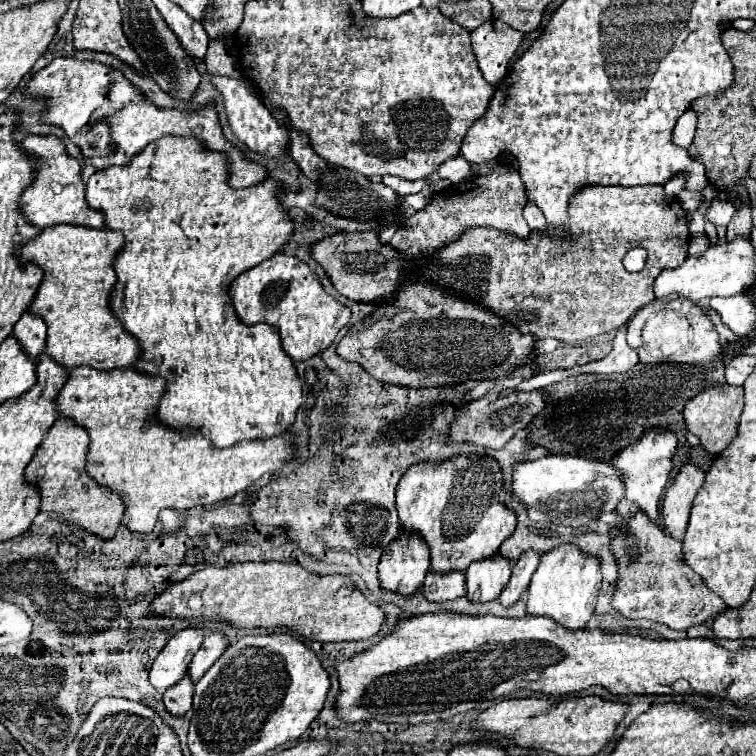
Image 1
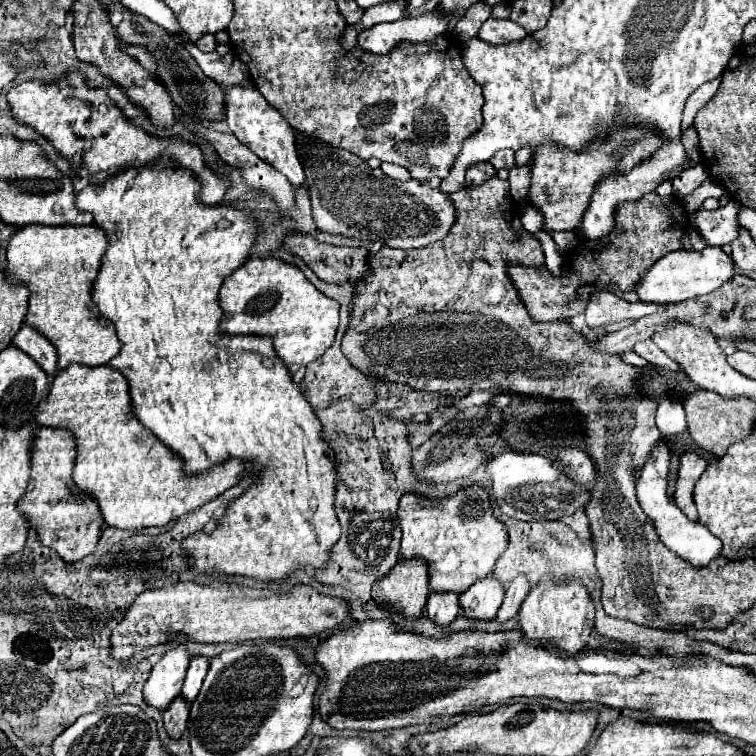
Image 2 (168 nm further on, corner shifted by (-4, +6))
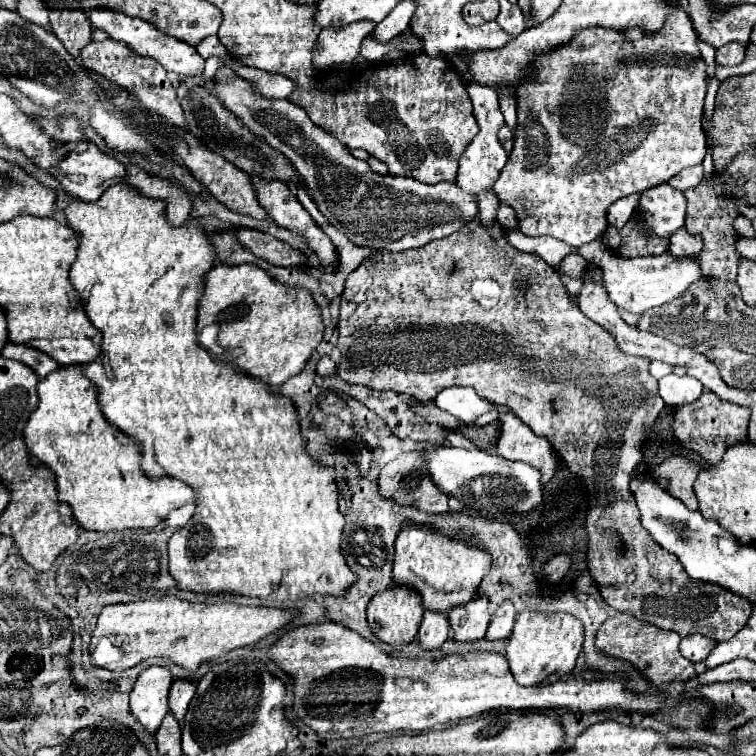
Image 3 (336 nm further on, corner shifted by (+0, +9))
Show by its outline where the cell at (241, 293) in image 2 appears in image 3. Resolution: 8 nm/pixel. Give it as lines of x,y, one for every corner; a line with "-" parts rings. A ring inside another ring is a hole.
214,265
212,271
208,271
204,279
204,289
198,299
198,319
196,319
196,331
200,333
206,325
218,325
218,345
226,351
236,351
240,357
234,359
234,365
240,373
262,381
264,385
282,385
286,379
298,375
314,347
322,341
322,317
320,309
314,305
314,299
310,291
306,289
288,289
276,283
264,269
256,265

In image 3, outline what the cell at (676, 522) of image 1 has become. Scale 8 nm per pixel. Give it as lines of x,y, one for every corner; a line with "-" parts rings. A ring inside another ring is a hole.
670,457
652,471
652,479
666,479
666,491
672,497
680,499
688,509
698,509
698,501
692,489
698,471
700,469
686,457

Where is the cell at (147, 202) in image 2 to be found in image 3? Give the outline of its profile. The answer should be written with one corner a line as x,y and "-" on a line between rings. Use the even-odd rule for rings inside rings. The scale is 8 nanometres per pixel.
114,185
104,191
102,199
96,203
82,203
78,199
72,199
66,207
66,221
70,229
78,235
78,251
76,259
70,265
70,283
78,293
88,291
88,301
80,296
84,311
88,319
92,319
92,325
102,333
100,343
100,357
80,365
82,373
96,385
98,389
98,405
102,415
108,423
112,423
116,429
126,433
128,437
136,439
142,447
142,473
150,479
160,477
172,477
180,479
186,485
194,489
196,499
196,511
192,519
180,527
170,539
168,539
168,559
170,559
170,575
176,579
176,585
180,589
196,591
196,593
232,593
232,595
246,595
246,597
262,597
272,601
286,601
286,599
304,599
304,597
338,597
344,595
358,577
350,571
346,565
346,559
342,555
340,543
342,543
342,531
344,531
344,517
338,511
338,499
336,499
336,483
334,483
334,471
322,469
314,465
310,455
304,451
300,427
298,427
298,413
294,409
294,403
290,399
284,399
278,393
272,393
270,387
258,383
256,379
250,379
248,375
240,375
234,371
232,363
216,361
208,355
206,349
200,349
196,343
196,305
198,295
202,293
204,275
210,271
210,267
216,263
216,253
212,245
206,239
206,233
198,227
198,219
186,221
186,225
174,229
166,223
164,217
166,203
160,199
148,199
140,195
138,191
132,191
128,185

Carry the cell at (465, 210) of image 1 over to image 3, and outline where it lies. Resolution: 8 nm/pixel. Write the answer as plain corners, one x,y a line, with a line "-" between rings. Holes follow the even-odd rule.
478,217
472,219
468,225
464,225
458,233
448,235
446,239
428,243
424,247
418,249
408,249
408,251
400,251
400,253
390,253
390,251
376,251
368,261
364,261
356,271
352,271
348,275
348,279
344,281
344,291
340,297
340,317
338,317
338,349
340,349
340,363
336,367
336,375
348,383
358,383
358,385
366,385
370,389
376,391
386,391
392,389
396,393
408,395
416,401
432,401
444,387
472,387
480,397
486,399
494,399
494,405
506,405
510,407
536,435
548,437
550,443
556,447
556,451
564,457
568,469
576,475
580,475
588,487
588,493
594,501
590,501
590,509
588,509
588,517
586,517
586,531
588,531
588,567
590,567
590,575
598,585
598,591
602,595
602,599
616,611
622,613
630,613
642,621
650,621
652,625
660,627
660,629
668,629
668,631
676,631
680,637
692,635
692,633
700,633
704,637
710,637
714,641
728,641
730,637
734,637
748,621
750,617
750,609
752,603
746,601
744,597
734,595
732,591
726,591
720,585
714,583
702,583
702,581
694,581
686,575
686,571
682,571
682,565
678,563
678,557
674,553
668,553
666,549
662,549
650,535
648,531
640,525
640,515
638,515
638,507
634,503
632,493
628,491
628,483
632,479
632,471
636,469
636,465
642,459
642,441
646,439
650,427
654,425
656,417
660,415
660,411
664,409
664,399
658,395
658,381
650,375
648,365
650,359
646,357
634,357
634,355
626,355
616,339
598,323
594,323
592,319
586,319
586,315
582,315
582,311
578,309
578,305
570,299
566,287
562,285
560,277
552,271
552,267
536,257
536,255
528,255
528,253
520,253
518,249
514,249
508,241
506,241
506,229
502,229
498,223
494,223
494,227
482,227
-
516,281
528,281
530,289
524,293
516,291

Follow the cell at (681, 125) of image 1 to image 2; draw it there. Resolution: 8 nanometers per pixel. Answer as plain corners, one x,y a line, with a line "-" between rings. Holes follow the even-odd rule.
716,78
716,80
712,80
712,82
706,82
706,84
702,84
702,86
688,98
686,110
684,110
684,118
682,118
682,130
692,128
698,110
716,94
718,84
720,84
720,78

